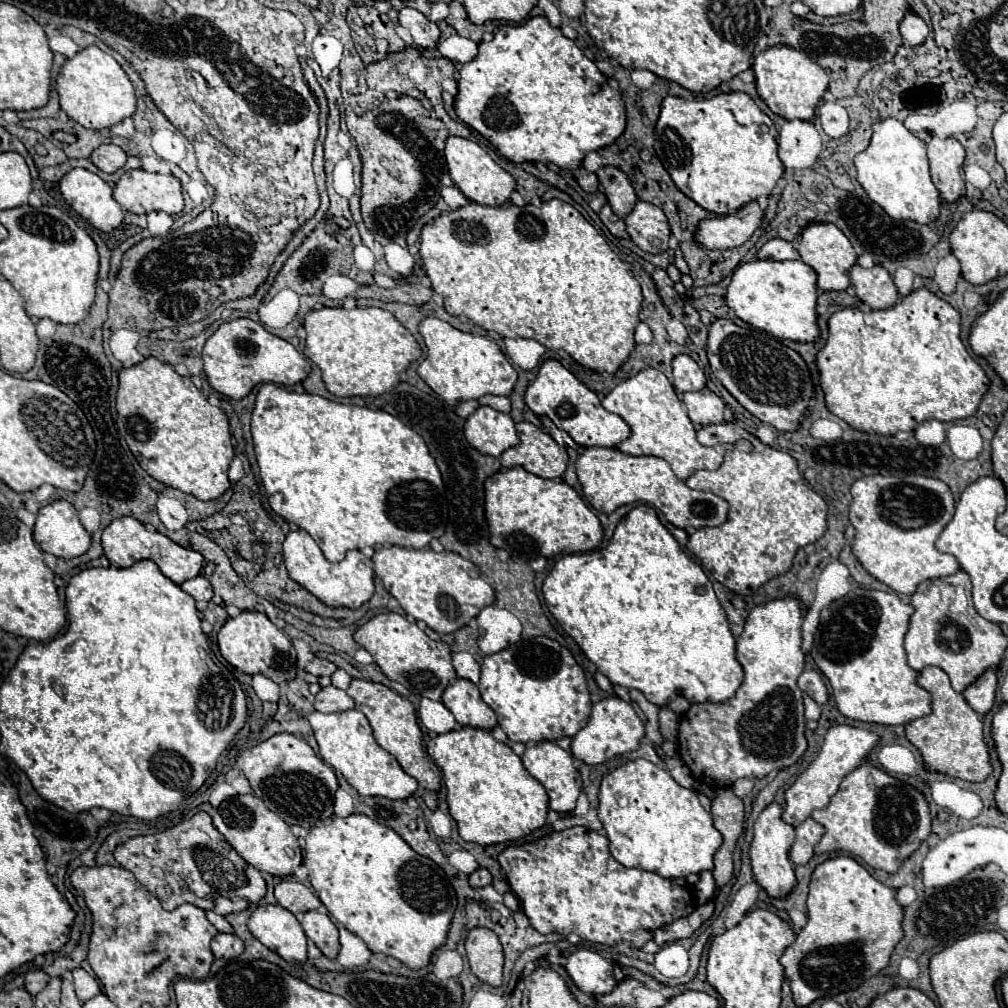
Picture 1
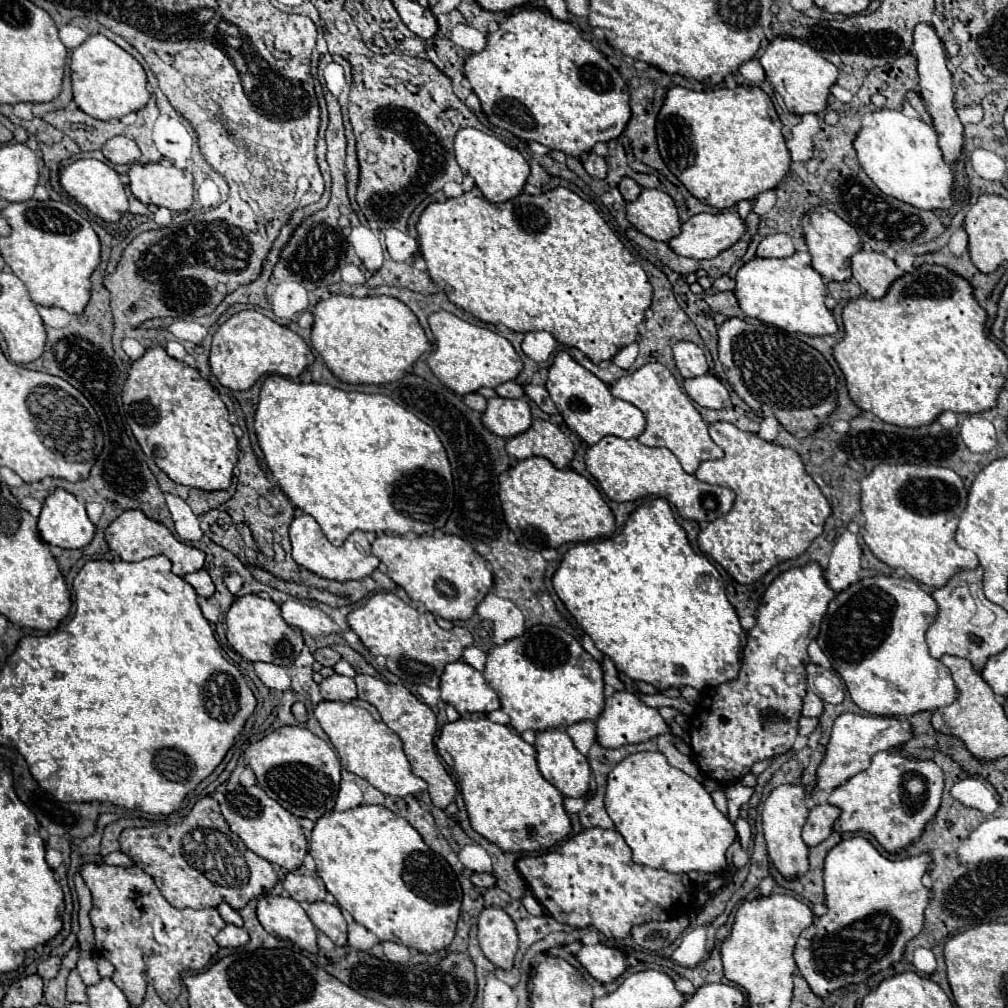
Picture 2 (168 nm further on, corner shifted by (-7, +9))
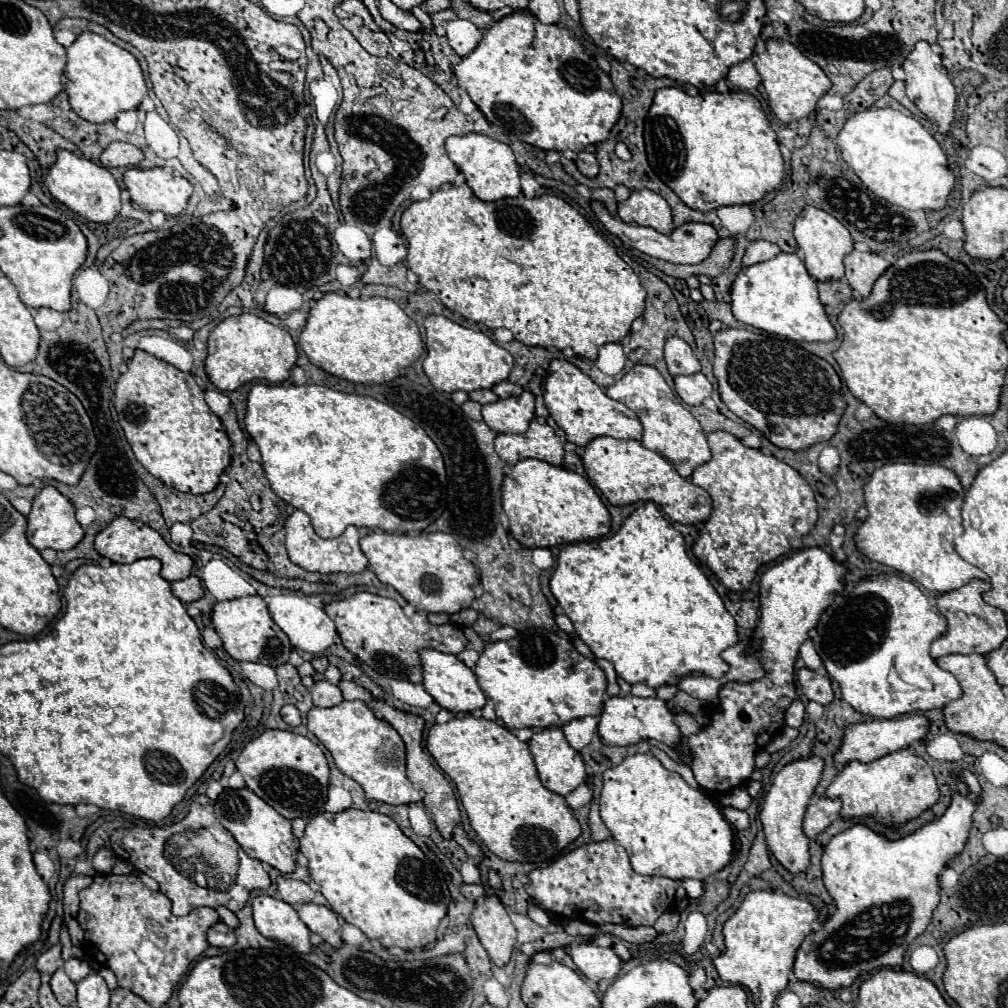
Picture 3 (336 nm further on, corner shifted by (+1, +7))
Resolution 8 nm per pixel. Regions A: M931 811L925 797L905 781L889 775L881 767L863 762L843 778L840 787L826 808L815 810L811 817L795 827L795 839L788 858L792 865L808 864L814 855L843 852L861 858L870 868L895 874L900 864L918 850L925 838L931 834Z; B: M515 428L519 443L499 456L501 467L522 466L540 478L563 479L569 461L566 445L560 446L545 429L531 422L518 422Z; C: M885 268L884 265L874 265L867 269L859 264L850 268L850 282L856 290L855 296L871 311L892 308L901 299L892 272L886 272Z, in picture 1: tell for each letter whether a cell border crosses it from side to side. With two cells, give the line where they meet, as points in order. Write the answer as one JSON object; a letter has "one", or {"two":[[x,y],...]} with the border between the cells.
{"A":{"two":[[811,816],[823,828],[821,838],[813,848],[815,854]]},"B":"one","C":"one"}

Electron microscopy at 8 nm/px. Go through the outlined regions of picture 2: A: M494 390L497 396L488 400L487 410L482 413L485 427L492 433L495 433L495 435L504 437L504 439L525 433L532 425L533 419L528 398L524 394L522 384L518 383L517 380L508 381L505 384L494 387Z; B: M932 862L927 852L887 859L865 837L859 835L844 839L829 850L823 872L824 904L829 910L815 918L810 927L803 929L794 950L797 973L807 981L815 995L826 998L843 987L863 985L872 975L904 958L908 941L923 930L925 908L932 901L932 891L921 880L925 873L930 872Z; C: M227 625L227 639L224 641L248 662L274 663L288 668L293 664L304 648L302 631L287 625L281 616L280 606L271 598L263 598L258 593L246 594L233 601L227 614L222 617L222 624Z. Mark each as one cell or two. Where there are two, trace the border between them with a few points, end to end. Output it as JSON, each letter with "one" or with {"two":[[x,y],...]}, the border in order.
{"A":{"two":[[497,396],[511,398],[525,398]]},"B":"one","C":"one"}

